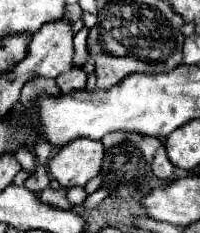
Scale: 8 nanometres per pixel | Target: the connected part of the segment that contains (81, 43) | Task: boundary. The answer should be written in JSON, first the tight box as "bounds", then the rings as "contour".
{"bounds":[73,27,89,67],"contour":[[[83,27],[77,35],[75,35],[75,55],[73,55],[73,67],[83,67],[89,59],[89,53],[87,53],[87,35],[89,35],[89,29]]]}

